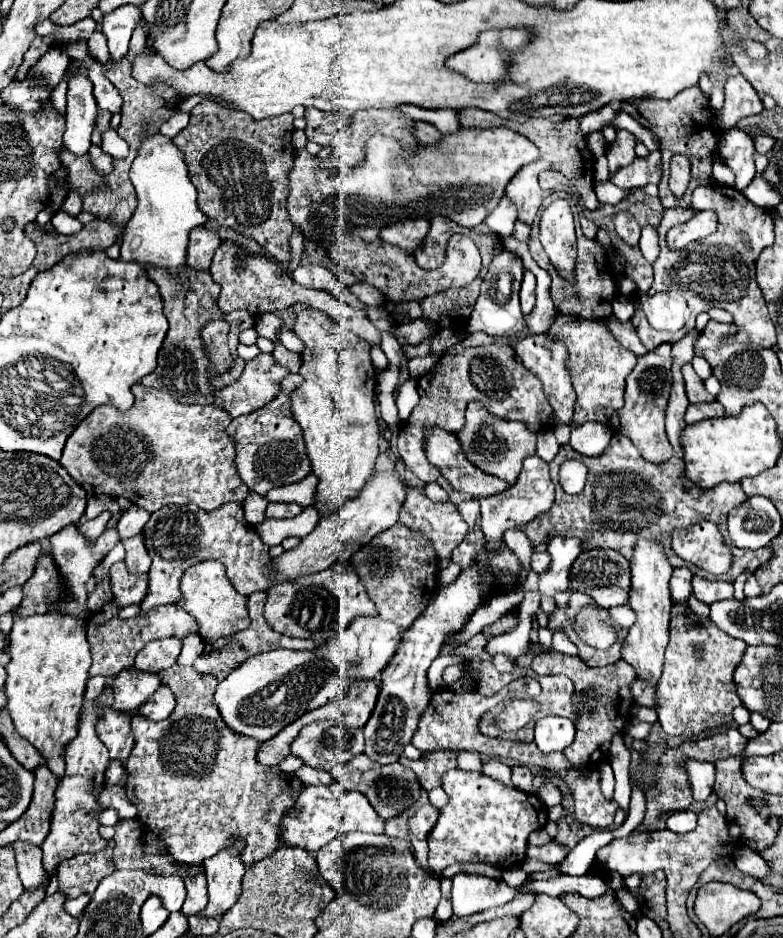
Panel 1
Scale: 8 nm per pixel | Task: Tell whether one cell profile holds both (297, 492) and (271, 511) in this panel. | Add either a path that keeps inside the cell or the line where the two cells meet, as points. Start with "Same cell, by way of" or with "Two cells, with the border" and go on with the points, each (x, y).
Two cells, with the border (269, 503), (297, 503), (298, 505), (301, 505), (303, 508)

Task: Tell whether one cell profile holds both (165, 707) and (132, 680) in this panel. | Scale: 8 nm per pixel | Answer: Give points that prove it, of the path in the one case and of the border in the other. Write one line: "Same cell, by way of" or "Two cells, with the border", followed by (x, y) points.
Two cells, with the border (139, 714), (139, 708), (142, 707), (142, 705), (145, 705), (150, 700), (150, 697), (152, 697), (152, 695), (156, 693), (156, 691), (163, 684)

